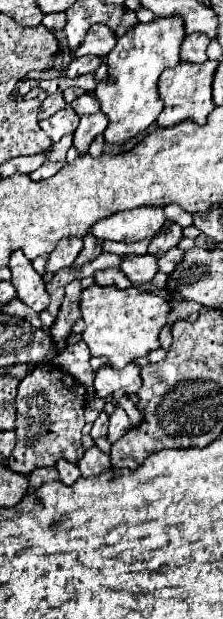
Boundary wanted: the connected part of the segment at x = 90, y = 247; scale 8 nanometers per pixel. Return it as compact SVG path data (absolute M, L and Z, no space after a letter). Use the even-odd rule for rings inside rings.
M87 234L83 240L85 240L85 246L83 246L83 250L79 252L77 260L71 264L73 270L77 270L77 268L81 268L83 264L95 260L95 258L103 252L103 250L101 250L101 240L97 240L93 234Z

